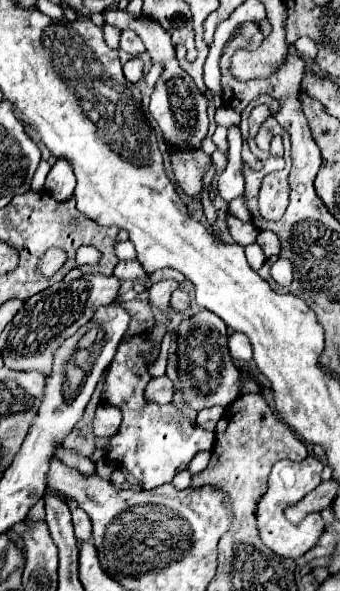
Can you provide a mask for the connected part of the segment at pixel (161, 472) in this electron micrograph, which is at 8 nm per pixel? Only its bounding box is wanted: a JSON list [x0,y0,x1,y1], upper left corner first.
[102,334,214,490]

